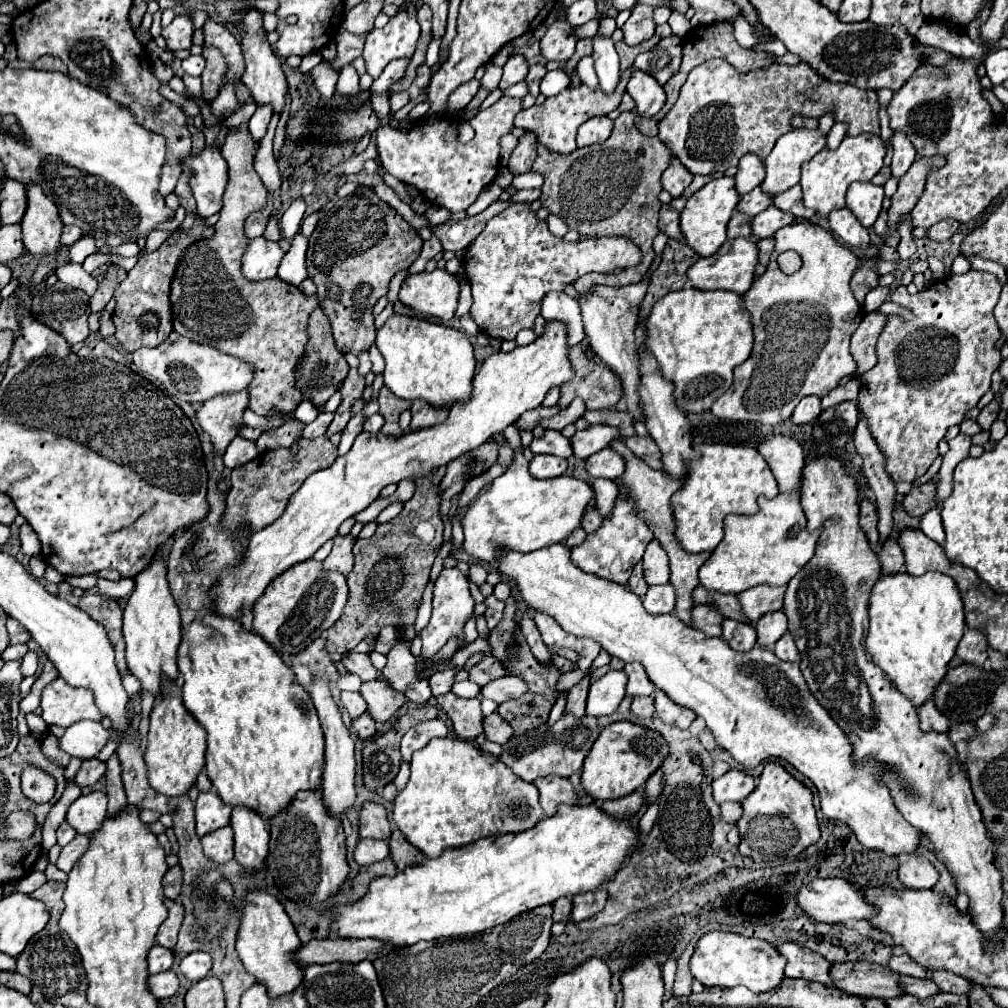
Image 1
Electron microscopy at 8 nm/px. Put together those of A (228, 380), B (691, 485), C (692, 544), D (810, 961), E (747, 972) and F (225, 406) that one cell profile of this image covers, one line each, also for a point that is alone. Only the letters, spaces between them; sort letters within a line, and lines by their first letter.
A
B C
D
E
F

